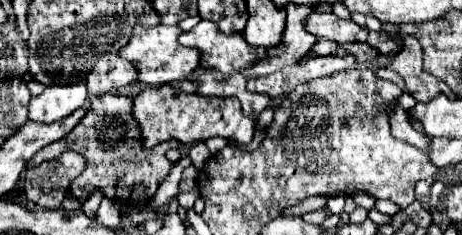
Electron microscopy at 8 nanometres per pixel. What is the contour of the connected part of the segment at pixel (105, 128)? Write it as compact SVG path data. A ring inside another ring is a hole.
M111 93L93 97L89 101L85 119L81 119L81 123L67 137L39 150L31 161L39 164L45 160L54 159L63 151L71 150L73 147L77 153L83 153L86 158L86 170L69 187L69 191L76 197L87 195L97 189L104 191L109 185L115 185L115 183L117 183L117 191L105 191L107 197L117 197L127 203L133 203L133 201L141 203L145 197L147 199L153 197L159 183L165 179L165 175L173 167L173 161L169 161L165 157L169 143L163 143L163 145L157 145L155 149L143 151L141 139L129 139L127 135L139 135L139 127L131 117L131 107L133 107L131 97L121 97L121 95L111 95ZM131 121L133 121L133 125L131 125ZM135 187L145 187L145 189L141 191Z

